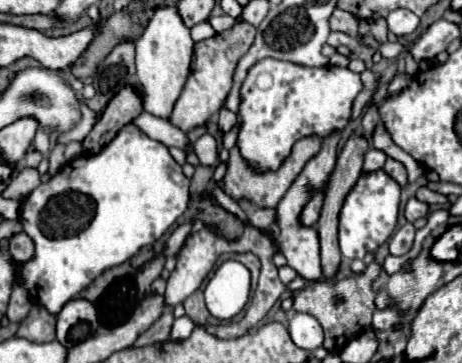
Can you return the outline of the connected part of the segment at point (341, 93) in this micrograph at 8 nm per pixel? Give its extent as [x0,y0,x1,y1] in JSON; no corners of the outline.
[237,58,363,168]

